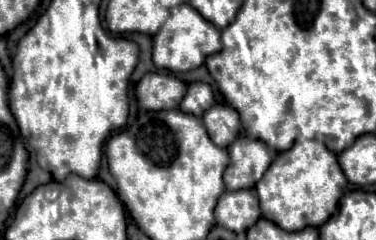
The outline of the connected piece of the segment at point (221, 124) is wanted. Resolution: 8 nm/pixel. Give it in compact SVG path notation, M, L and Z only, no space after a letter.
M213 105L203 115L203 125L215 145L227 147L239 135L239 113L229 105Z

